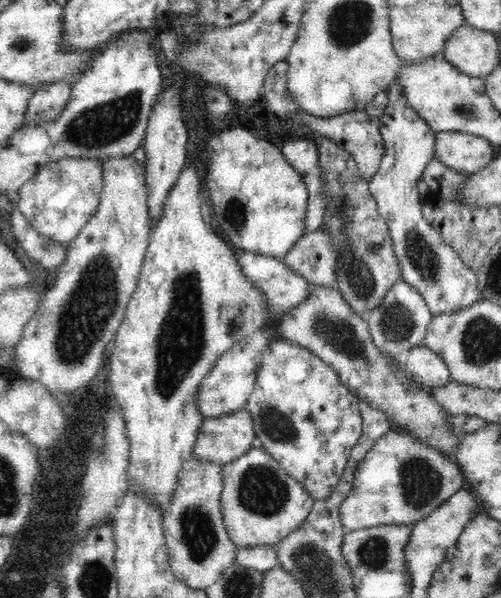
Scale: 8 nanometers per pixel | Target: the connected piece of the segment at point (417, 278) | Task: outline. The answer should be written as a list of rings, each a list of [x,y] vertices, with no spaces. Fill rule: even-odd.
[[[396,80],[389,85],[386,92],[388,105],[384,114],[378,118],[385,151],[375,176],[369,181],[369,191],[377,202],[379,215],[387,223],[387,229],[391,233],[393,253],[399,263],[402,279],[421,293],[433,316],[461,310],[481,299],[477,273],[474,269],[466,267],[453,248],[445,244],[440,235],[427,223],[423,217],[423,203],[419,200],[419,191],[417,191],[417,181],[422,178],[429,161],[434,158],[436,132],[429,128],[421,114],[409,108],[407,101],[402,97],[402,88]]]

